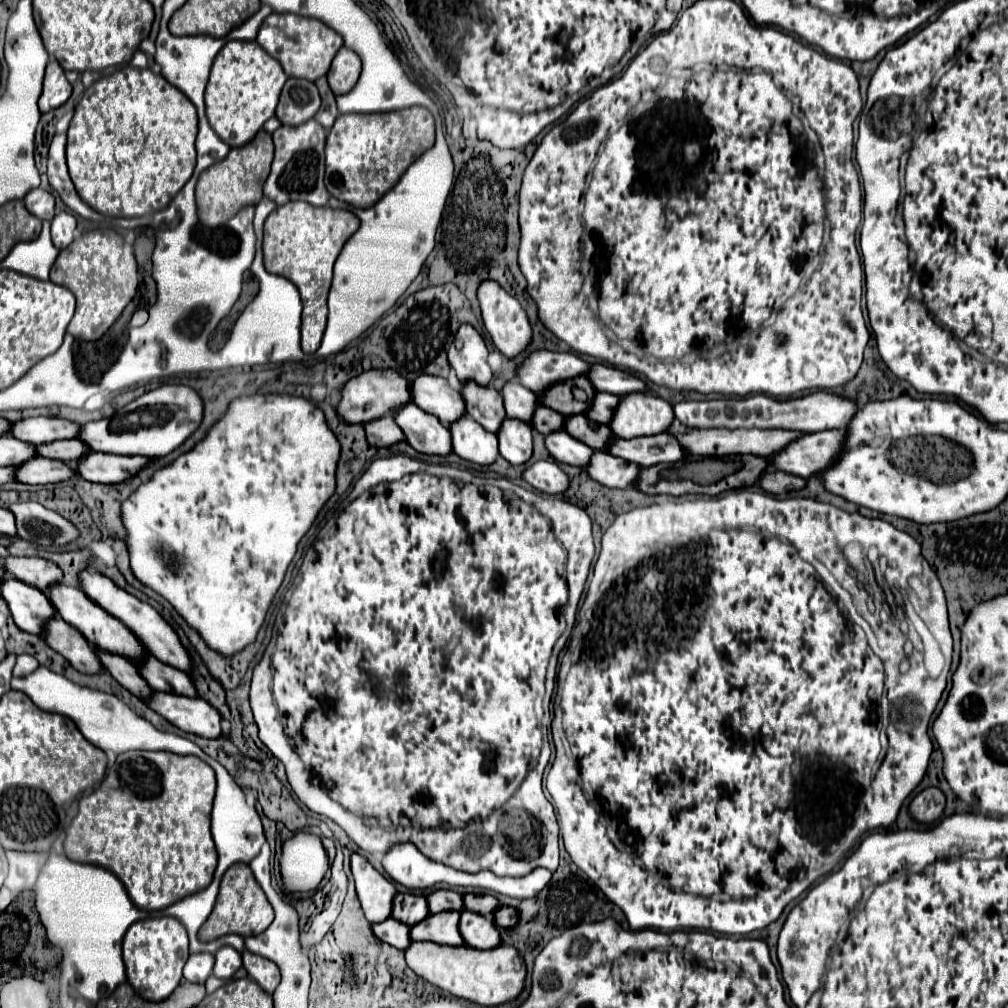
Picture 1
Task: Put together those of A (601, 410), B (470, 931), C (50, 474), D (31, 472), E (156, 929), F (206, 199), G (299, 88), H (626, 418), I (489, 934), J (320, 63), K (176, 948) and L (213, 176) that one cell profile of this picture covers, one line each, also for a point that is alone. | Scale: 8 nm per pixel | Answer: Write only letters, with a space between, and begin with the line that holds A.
A
B I
C D
E K
F L
G
H
J

